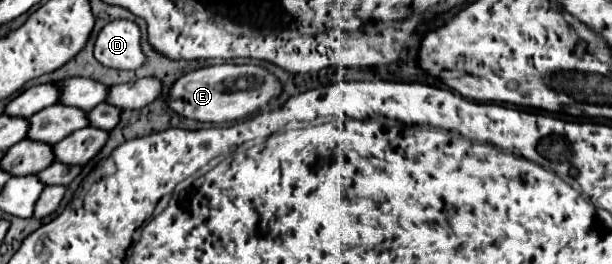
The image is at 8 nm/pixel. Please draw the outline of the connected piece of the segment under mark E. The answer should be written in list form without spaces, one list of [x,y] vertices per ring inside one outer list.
[[[219,64],[209,68],[199,68],[193,72],[183,74],[175,80],[175,84],[169,90],[169,96],[165,102],[173,112],[179,116],[199,120],[199,122],[233,122],[241,120],[255,110],[259,110],[263,104],[267,104],[271,98],[279,94],[279,80],[267,72],[261,66],[237,66],[237,64]]]

